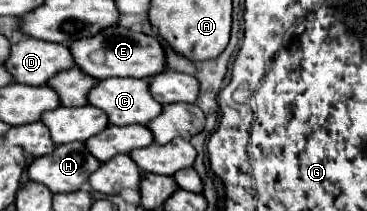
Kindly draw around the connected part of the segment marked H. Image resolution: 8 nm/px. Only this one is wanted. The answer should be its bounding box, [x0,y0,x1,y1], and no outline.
[27,142,101,194]

